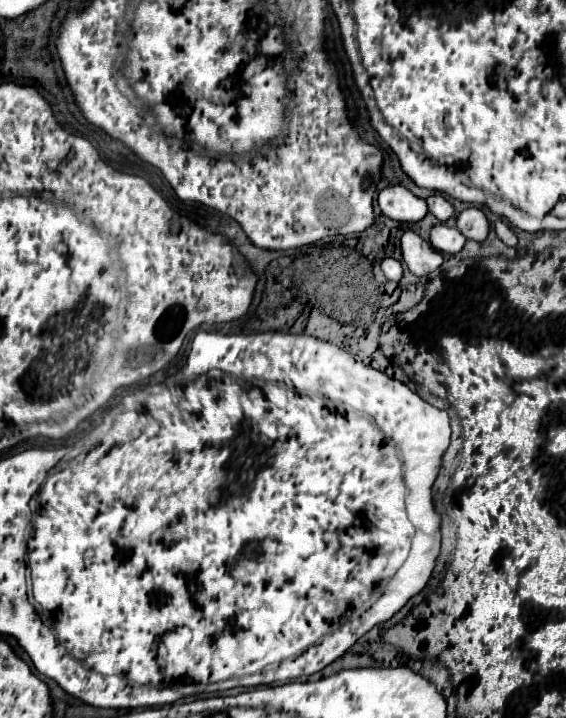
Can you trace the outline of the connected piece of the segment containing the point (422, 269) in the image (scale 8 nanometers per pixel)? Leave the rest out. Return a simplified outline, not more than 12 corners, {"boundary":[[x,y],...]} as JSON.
{"boundary":[[414,231],[400,239],[410,273],[428,277],[442,265],[442,253]]}

